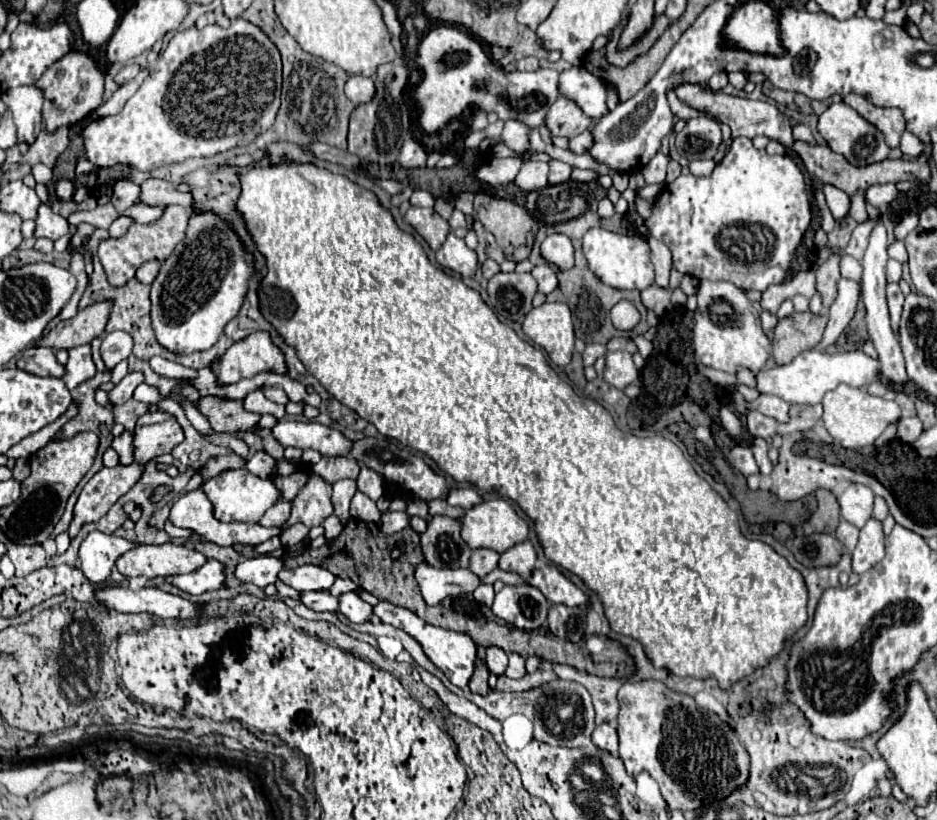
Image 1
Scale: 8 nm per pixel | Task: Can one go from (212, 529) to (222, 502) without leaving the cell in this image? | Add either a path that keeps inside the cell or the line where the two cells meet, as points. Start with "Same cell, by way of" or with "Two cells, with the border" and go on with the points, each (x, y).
Two cells, with the border (201, 488), (202, 492), (205, 493), (212, 503), (213, 515), (219, 521), (224, 521), (225, 523), (233, 521), (245, 523), (259, 522)

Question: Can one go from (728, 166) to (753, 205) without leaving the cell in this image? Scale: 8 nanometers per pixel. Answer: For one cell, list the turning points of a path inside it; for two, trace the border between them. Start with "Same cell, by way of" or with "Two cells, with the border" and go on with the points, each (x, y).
Same cell, by way of (748, 184)

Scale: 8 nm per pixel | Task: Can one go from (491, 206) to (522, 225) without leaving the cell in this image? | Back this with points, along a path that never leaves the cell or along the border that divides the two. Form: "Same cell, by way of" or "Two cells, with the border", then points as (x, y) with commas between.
Same cell, by way of (505, 220)

